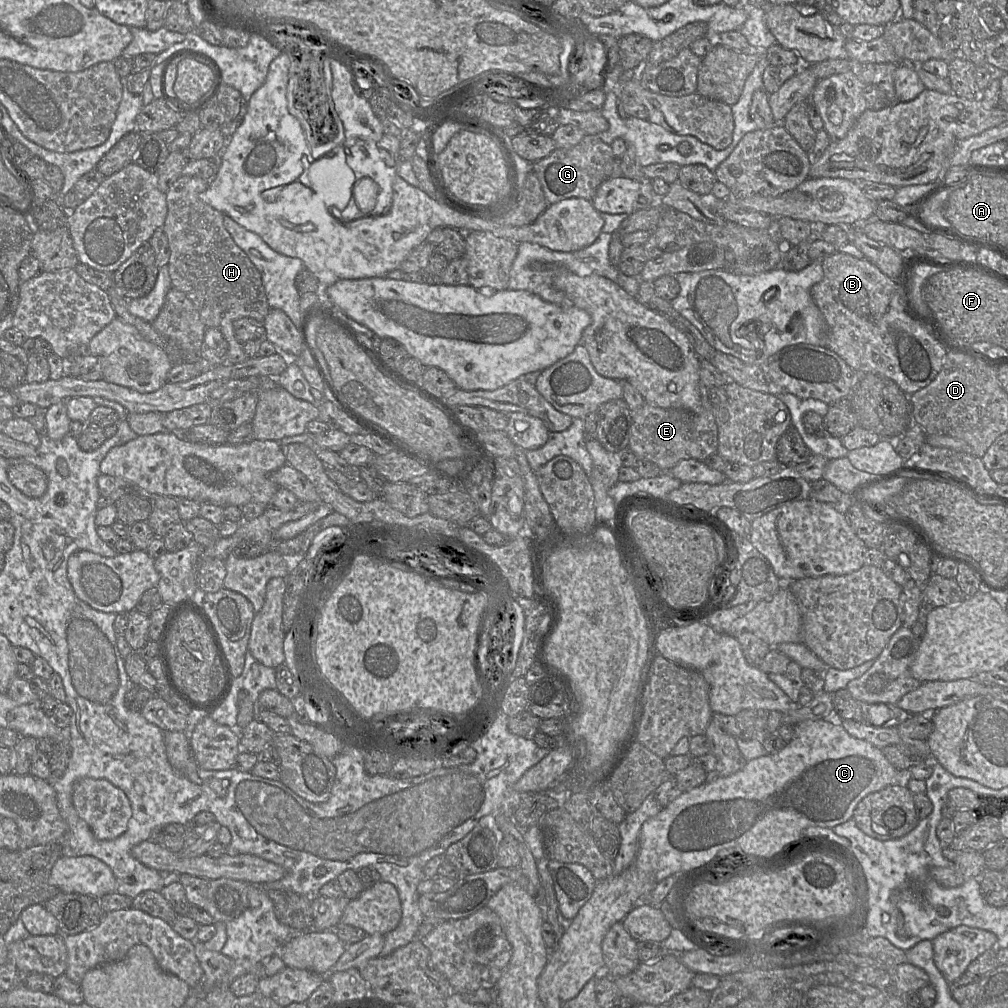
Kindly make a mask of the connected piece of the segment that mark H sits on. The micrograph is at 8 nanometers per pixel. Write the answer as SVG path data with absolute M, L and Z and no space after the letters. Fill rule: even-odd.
M181 175L166 193L167 216L163 229L167 235L171 250L168 262L172 286L183 292L193 303L200 319L206 328L218 329L228 343L227 363L244 362L247 357L241 344L235 337L233 322L236 319L248 317L263 323L270 311L262 277L245 252L240 249L224 226L224 214L206 204L200 199L200 194L206 191L210 180L199 177Z

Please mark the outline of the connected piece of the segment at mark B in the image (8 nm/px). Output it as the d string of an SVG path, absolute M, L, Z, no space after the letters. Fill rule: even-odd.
M843 252L825 257L822 267L823 279L811 288L810 294L828 329L825 347L856 372L883 375L894 381L907 395L929 385L942 369L947 353L921 324L904 313L901 288L896 282L871 261Z

